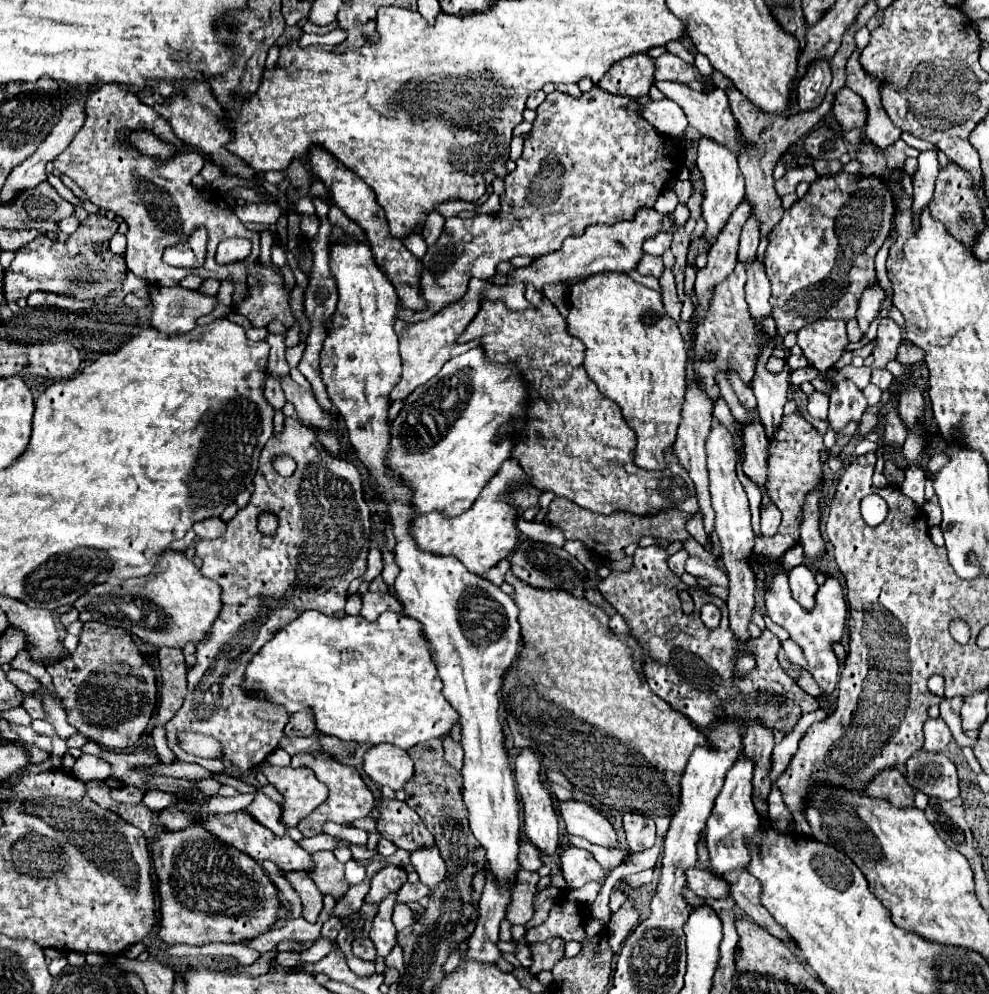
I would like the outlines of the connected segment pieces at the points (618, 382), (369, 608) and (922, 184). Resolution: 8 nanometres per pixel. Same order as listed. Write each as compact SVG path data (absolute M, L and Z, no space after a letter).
M616 272L597 273L573 285L569 289L569 300L570 313L566 317L568 333L584 343L584 369L598 385L598 391L620 405L626 423L636 431L636 465L642 469L664 469L664 449L672 447L676 441L676 427L680 423L686 389L686 341L678 323L666 313L658 291L652 291L636 283L632 277Z
M368 591L368 593L364 593L362 601L364 601L364 605L362 605L360 615L366 617L368 621L378 619L384 611L396 611L396 613L402 613L400 601L398 601L394 595L390 595L390 593L382 595L382 593L370 593L370 591Z
M922 151L918 155L918 171L914 175L914 215L922 215L924 207L930 203L934 195L934 181L938 175L940 163L936 151Z

